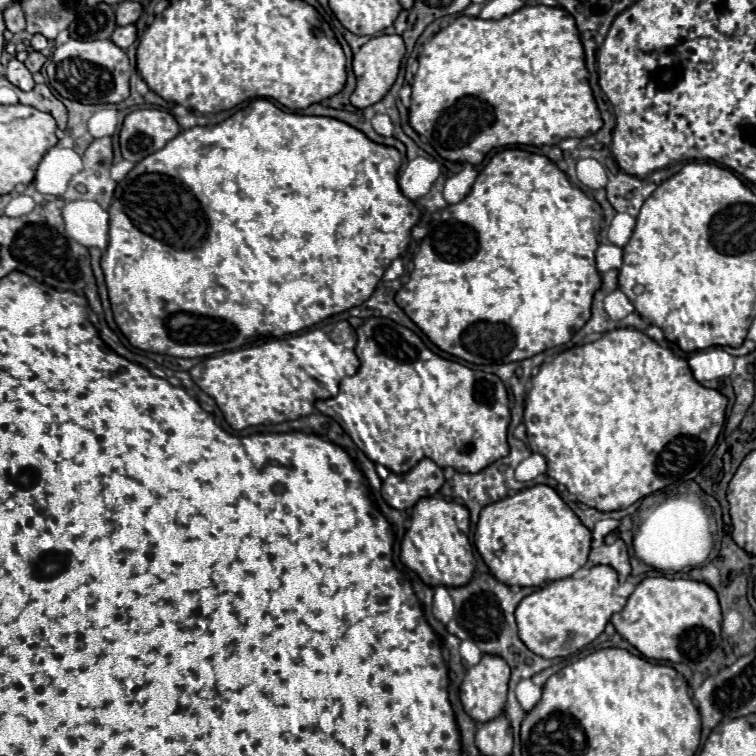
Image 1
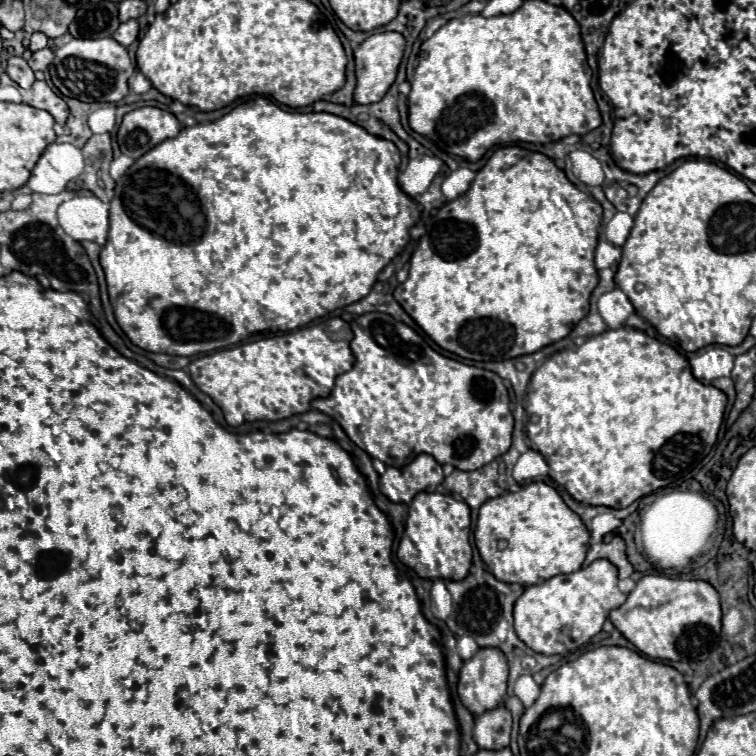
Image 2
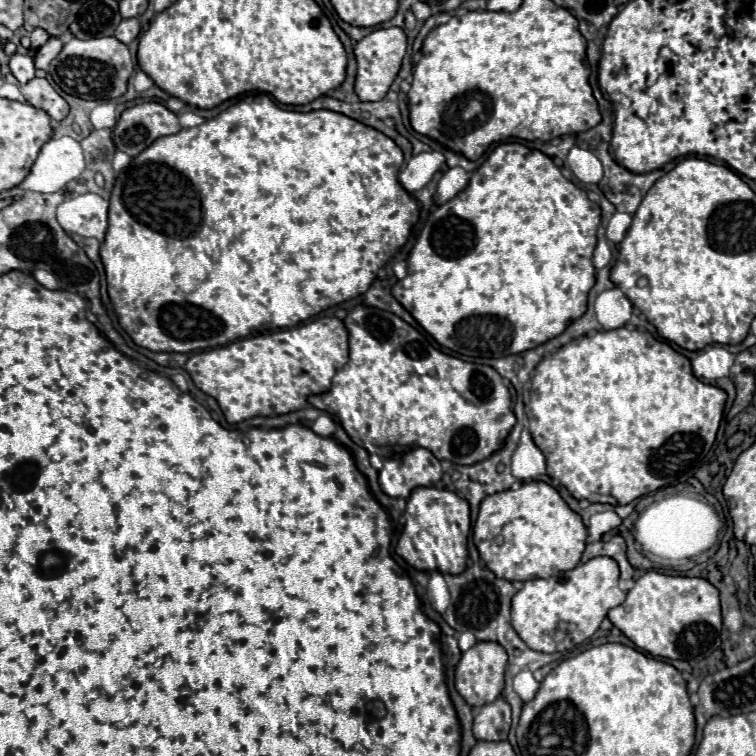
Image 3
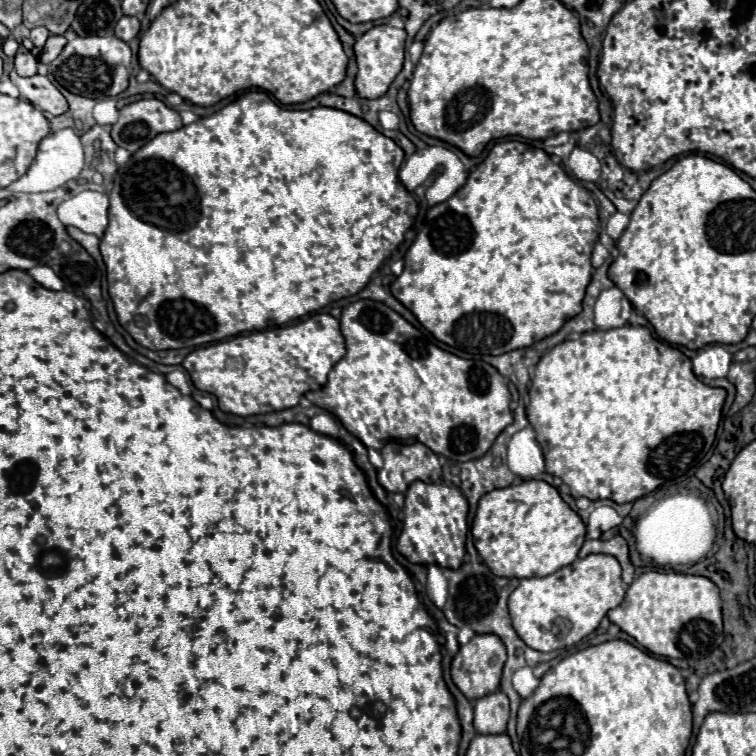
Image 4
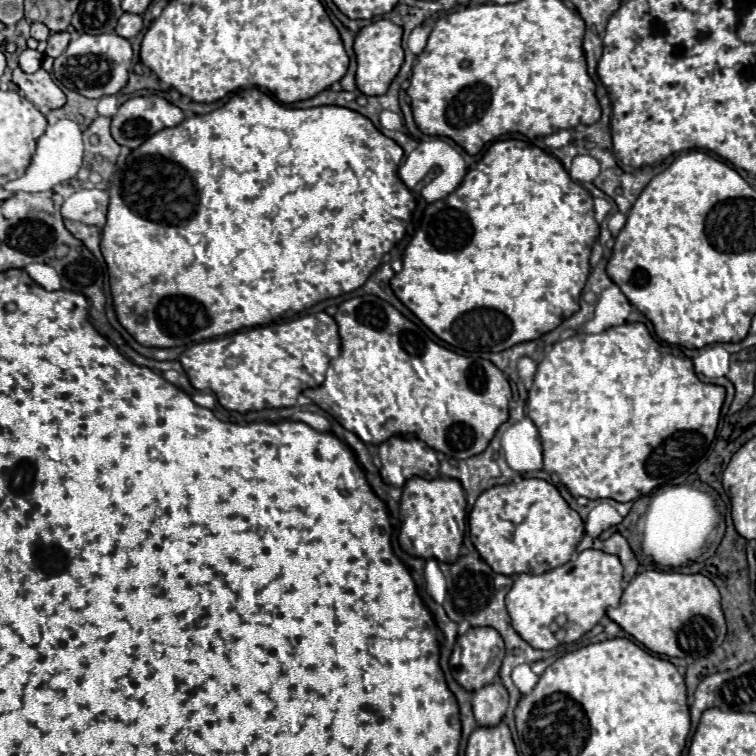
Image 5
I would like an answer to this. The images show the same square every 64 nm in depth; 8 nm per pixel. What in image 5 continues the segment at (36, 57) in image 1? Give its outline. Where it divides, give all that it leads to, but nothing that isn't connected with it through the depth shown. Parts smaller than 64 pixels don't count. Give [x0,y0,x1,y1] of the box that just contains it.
[46,32,70,58]

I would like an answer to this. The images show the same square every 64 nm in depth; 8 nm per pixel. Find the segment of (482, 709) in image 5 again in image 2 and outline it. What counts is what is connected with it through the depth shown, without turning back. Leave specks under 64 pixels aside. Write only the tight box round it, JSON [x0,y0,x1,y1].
[474,704,512,748]

